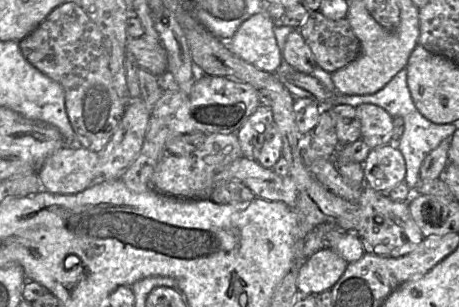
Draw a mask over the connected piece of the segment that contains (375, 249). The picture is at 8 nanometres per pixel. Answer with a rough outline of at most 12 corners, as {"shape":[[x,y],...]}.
{"shape":[[363,185],[356,235],[366,253],[398,258],[424,237],[407,203]]}

